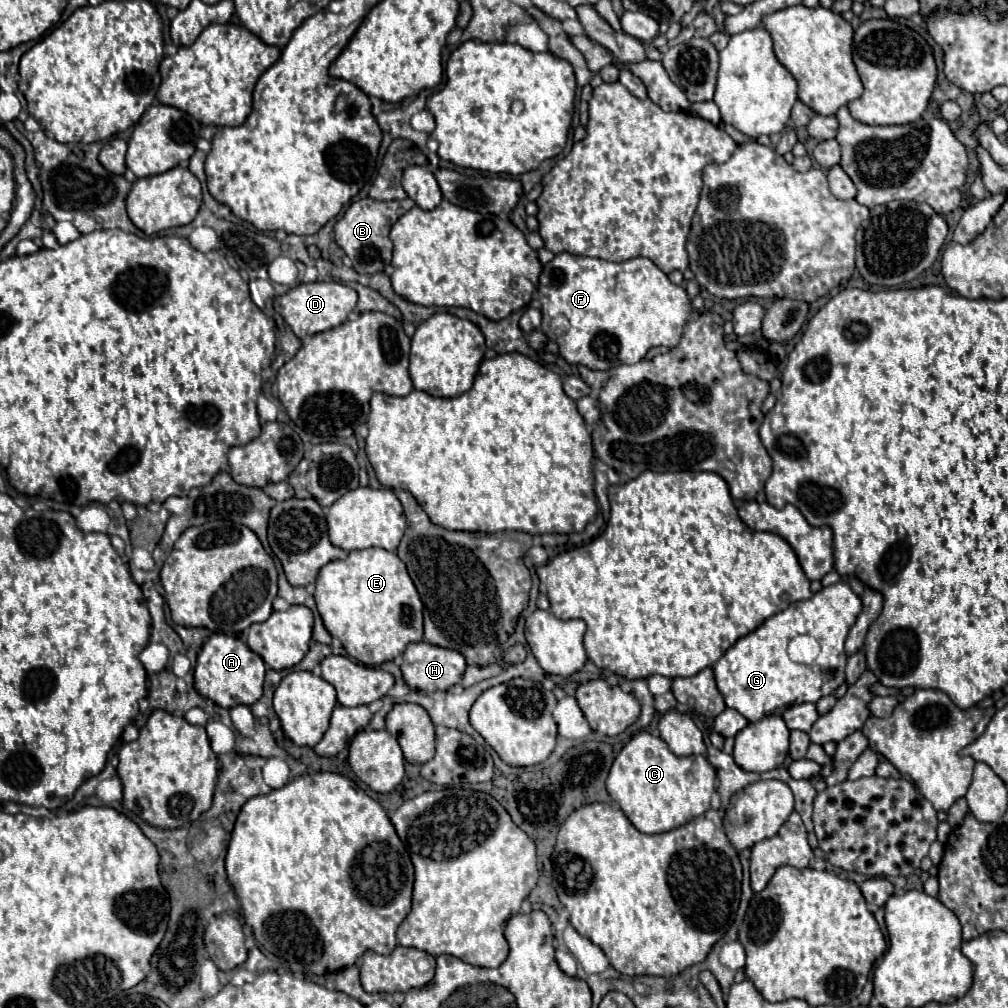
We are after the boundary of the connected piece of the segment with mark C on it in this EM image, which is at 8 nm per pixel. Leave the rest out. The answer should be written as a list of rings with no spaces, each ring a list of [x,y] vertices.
[[[640,731],[614,759],[606,789],[638,831],[664,833],[710,809],[710,799],[716,791],[716,769],[704,755],[678,757],[660,737]]]

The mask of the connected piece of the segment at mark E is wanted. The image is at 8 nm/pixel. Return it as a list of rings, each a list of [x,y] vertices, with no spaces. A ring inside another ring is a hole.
[[[368,547],[364,551],[350,551],[344,561],[332,561],[324,565],[316,579],[314,591],[318,613],[324,621],[324,627],[332,637],[338,637],[350,657],[364,665],[380,665],[384,661],[394,661],[404,653],[408,643],[422,639],[422,601],[418,591],[394,551],[380,551],[380,547]]]

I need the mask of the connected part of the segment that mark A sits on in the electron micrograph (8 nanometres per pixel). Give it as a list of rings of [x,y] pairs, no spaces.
[[[214,633],[198,653],[198,663],[194,669],[194,687],[202,697],[212,699],[220,707],[232,709],[236,705],[252,705],[262,697],[264,673],[264,661],[246,643],[242,643],[238,637]]]

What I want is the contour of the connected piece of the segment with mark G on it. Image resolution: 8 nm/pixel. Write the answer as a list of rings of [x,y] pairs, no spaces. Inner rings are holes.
[[[840,581],[822,587],[806,601],[792,603],[740,637],[712,667],[726,707],[736,709],[748,721],[758,721],[766,715],[782,715],[794,703],[816,703],[820,697],[832,695],[846,681],[844,669],[848,655],[844,653],[844,641],[860,611],[860,597],[846,581]],[[800,633],[808,633],[820,643],[820,655],[810,665],[794,663],[786,653],[788,641]]]

